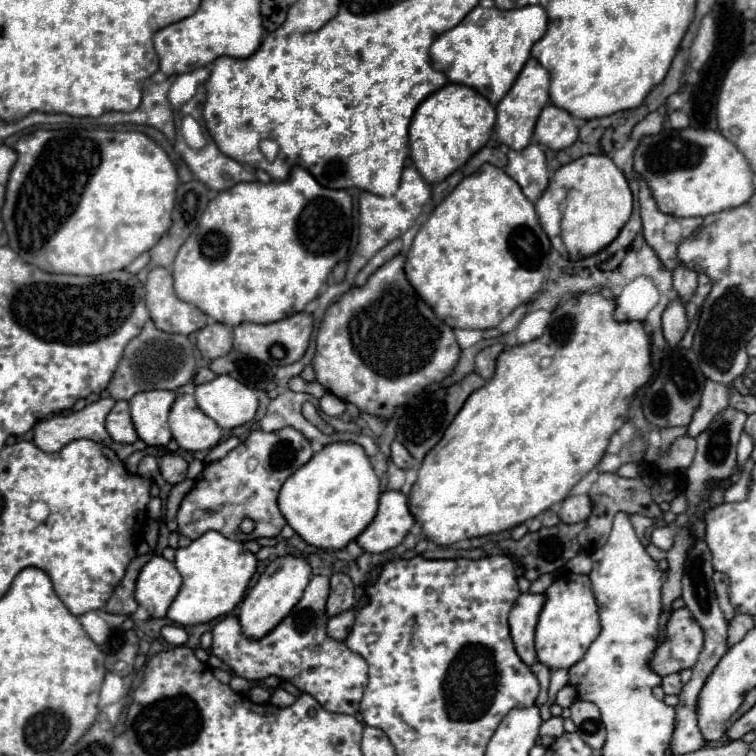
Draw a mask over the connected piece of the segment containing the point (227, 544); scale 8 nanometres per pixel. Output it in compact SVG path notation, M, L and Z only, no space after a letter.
M211 530L193 540L191 546L177 548L175 566L183 576L183 586L173 600L167 618L183 626L193 626L229 614L243 600L245 590L257 570L257 558L241 542L229 540L223 534Z

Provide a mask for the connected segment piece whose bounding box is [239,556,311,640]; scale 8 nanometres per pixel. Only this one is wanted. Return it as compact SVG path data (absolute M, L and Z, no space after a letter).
M283 556L273 560L239 606L239 622L243 636L251 640L261 640L263 636L267 636L301 600L303 590L309 584L309 578L311 578L311 568L303 558Z

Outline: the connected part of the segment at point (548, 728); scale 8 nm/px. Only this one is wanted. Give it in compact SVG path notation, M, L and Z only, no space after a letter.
M551 718L551 720L547 720L547 722L543 722L541 724L541 728L539 728L539 738L541 738L541 746L549 746L549 744L553 744L553 740L557 740L559 736L563 736L565 734L565 730L563 730L563 718Z

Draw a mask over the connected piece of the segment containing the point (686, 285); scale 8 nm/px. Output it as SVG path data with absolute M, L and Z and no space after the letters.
M677 266L673 270L673 288L683 304L687 304L697 290L697 274L685 266Z

